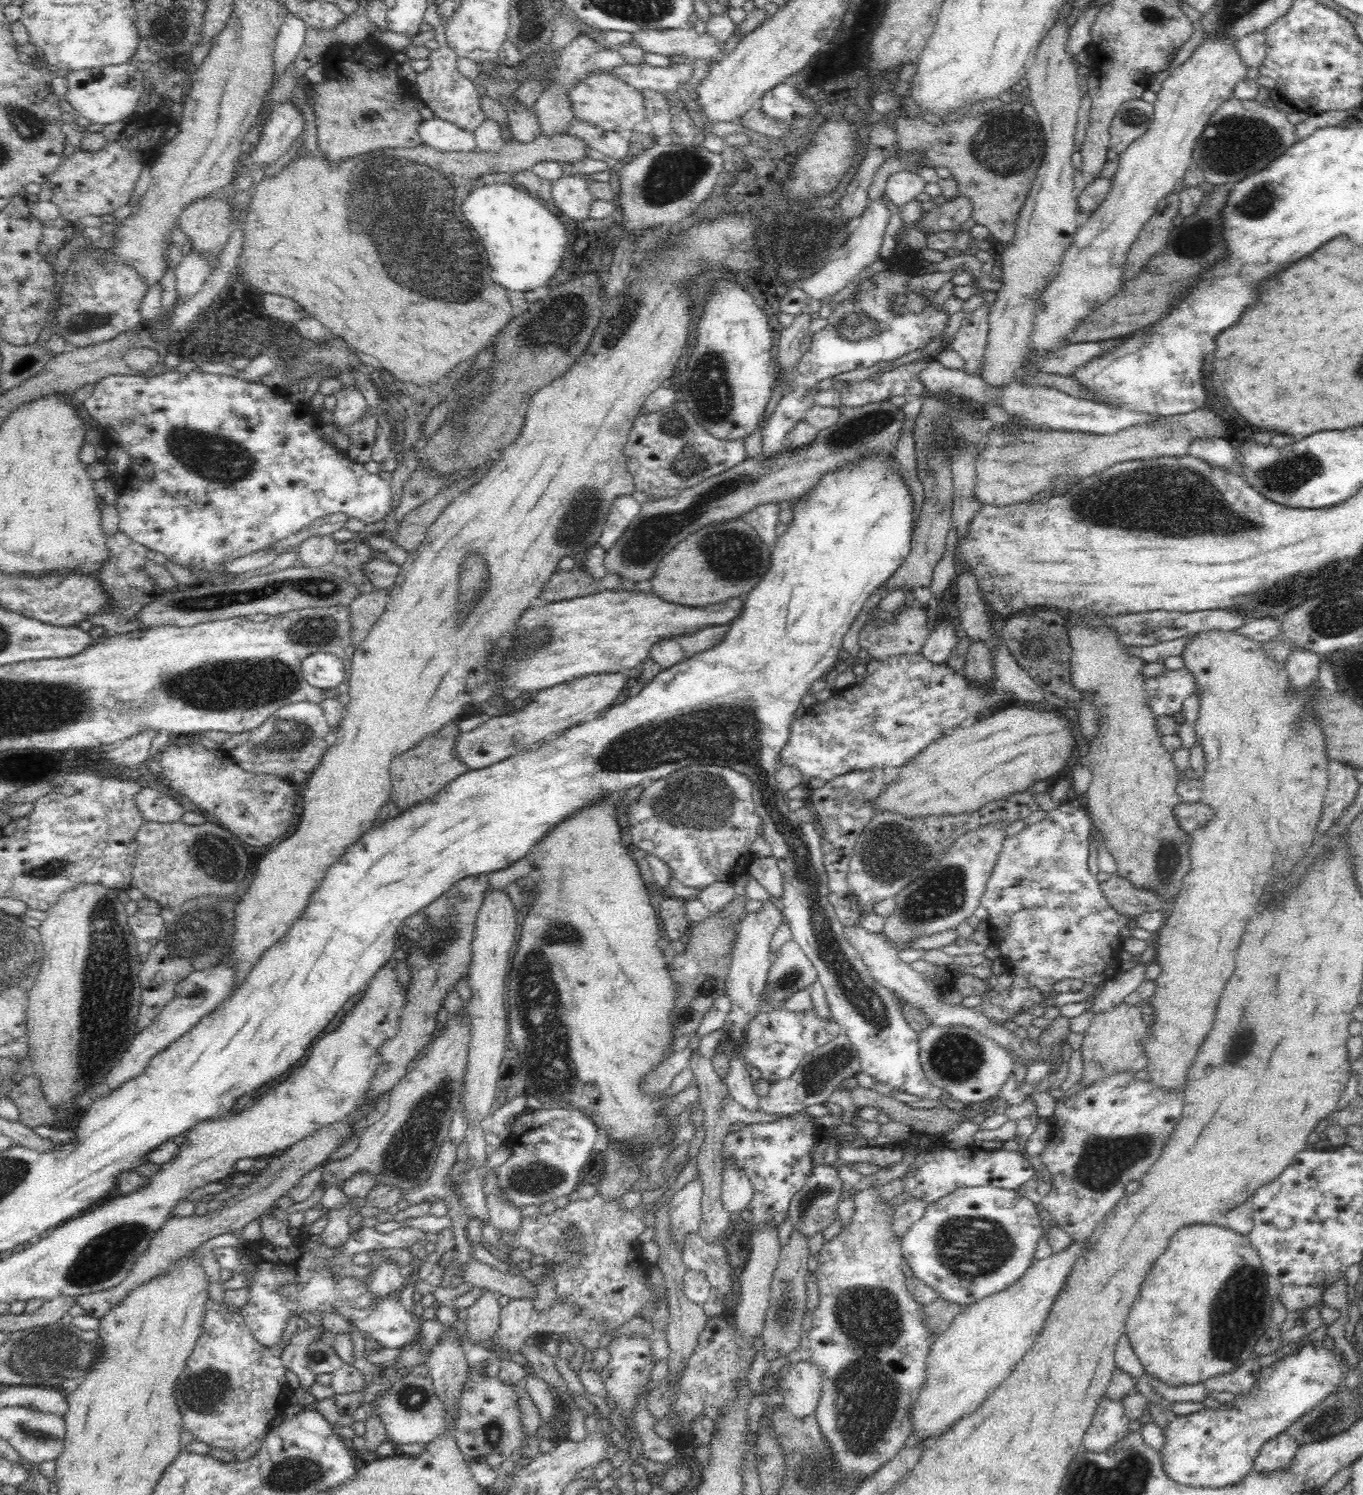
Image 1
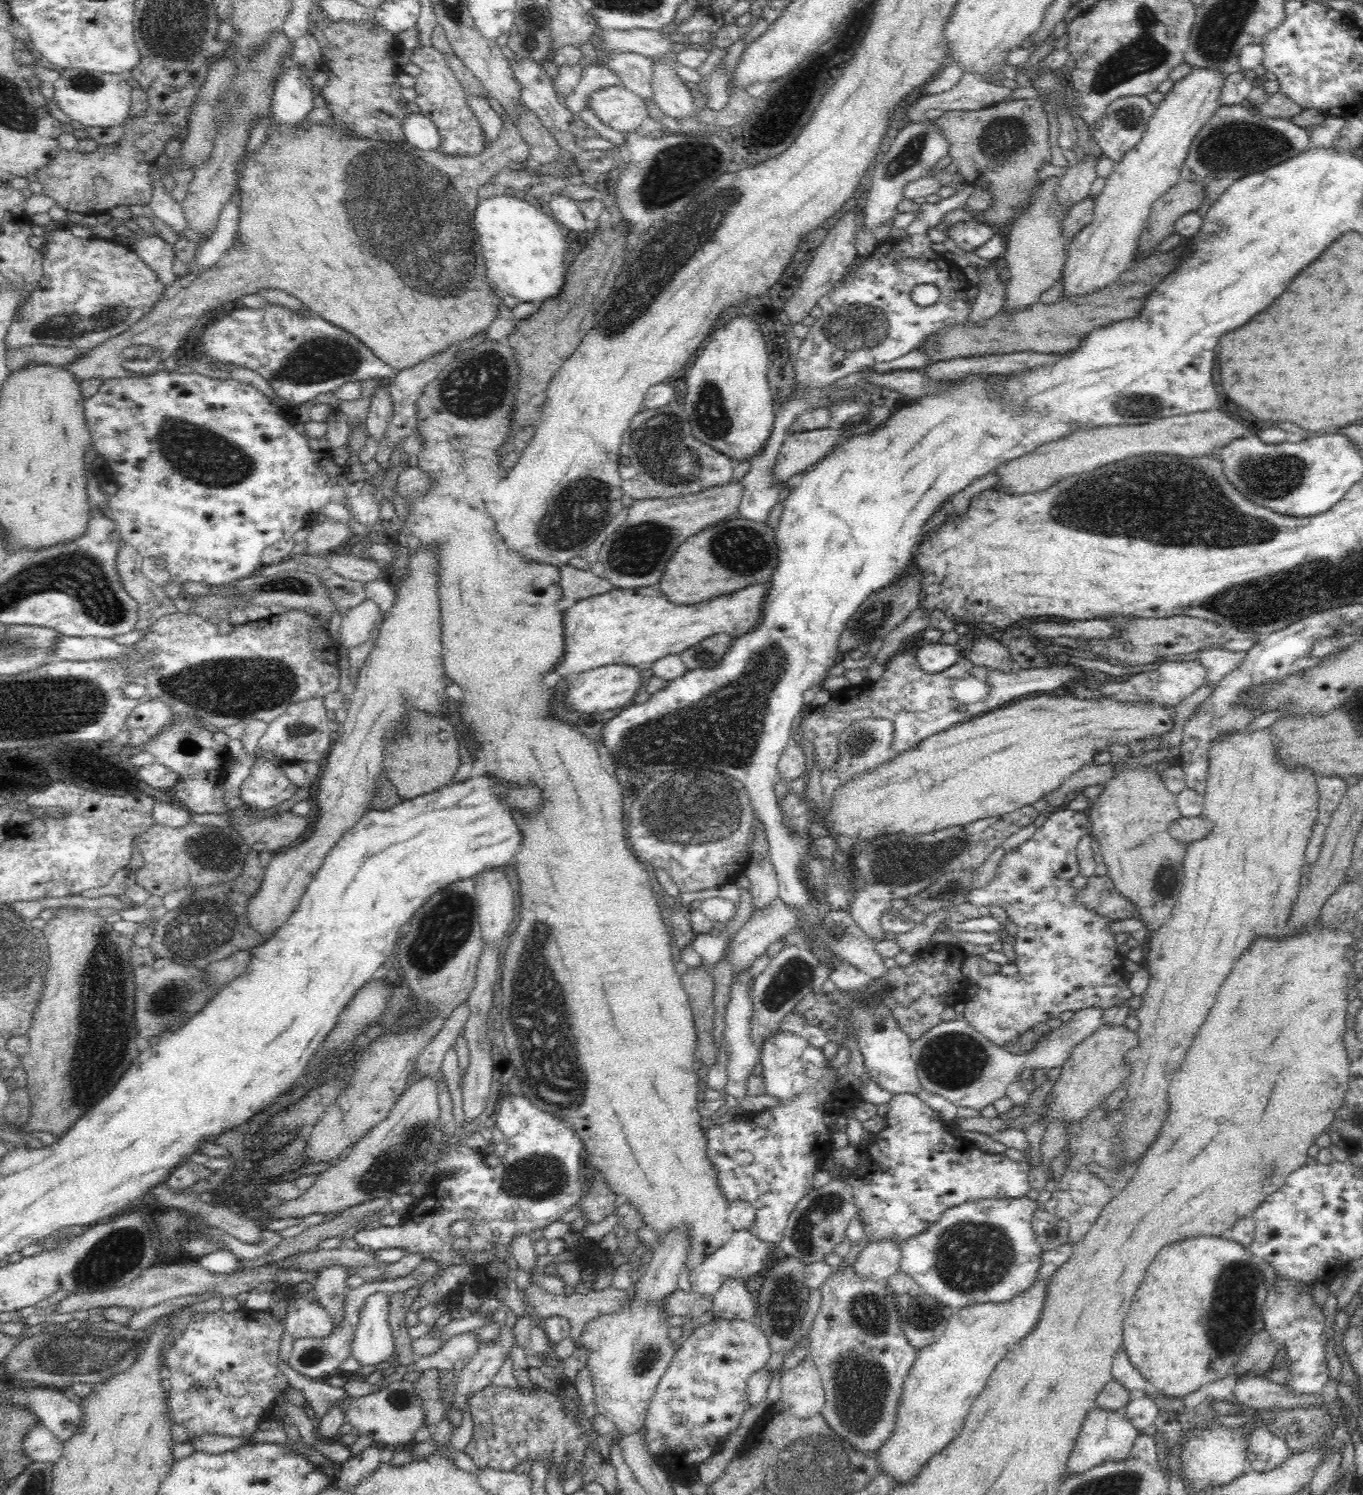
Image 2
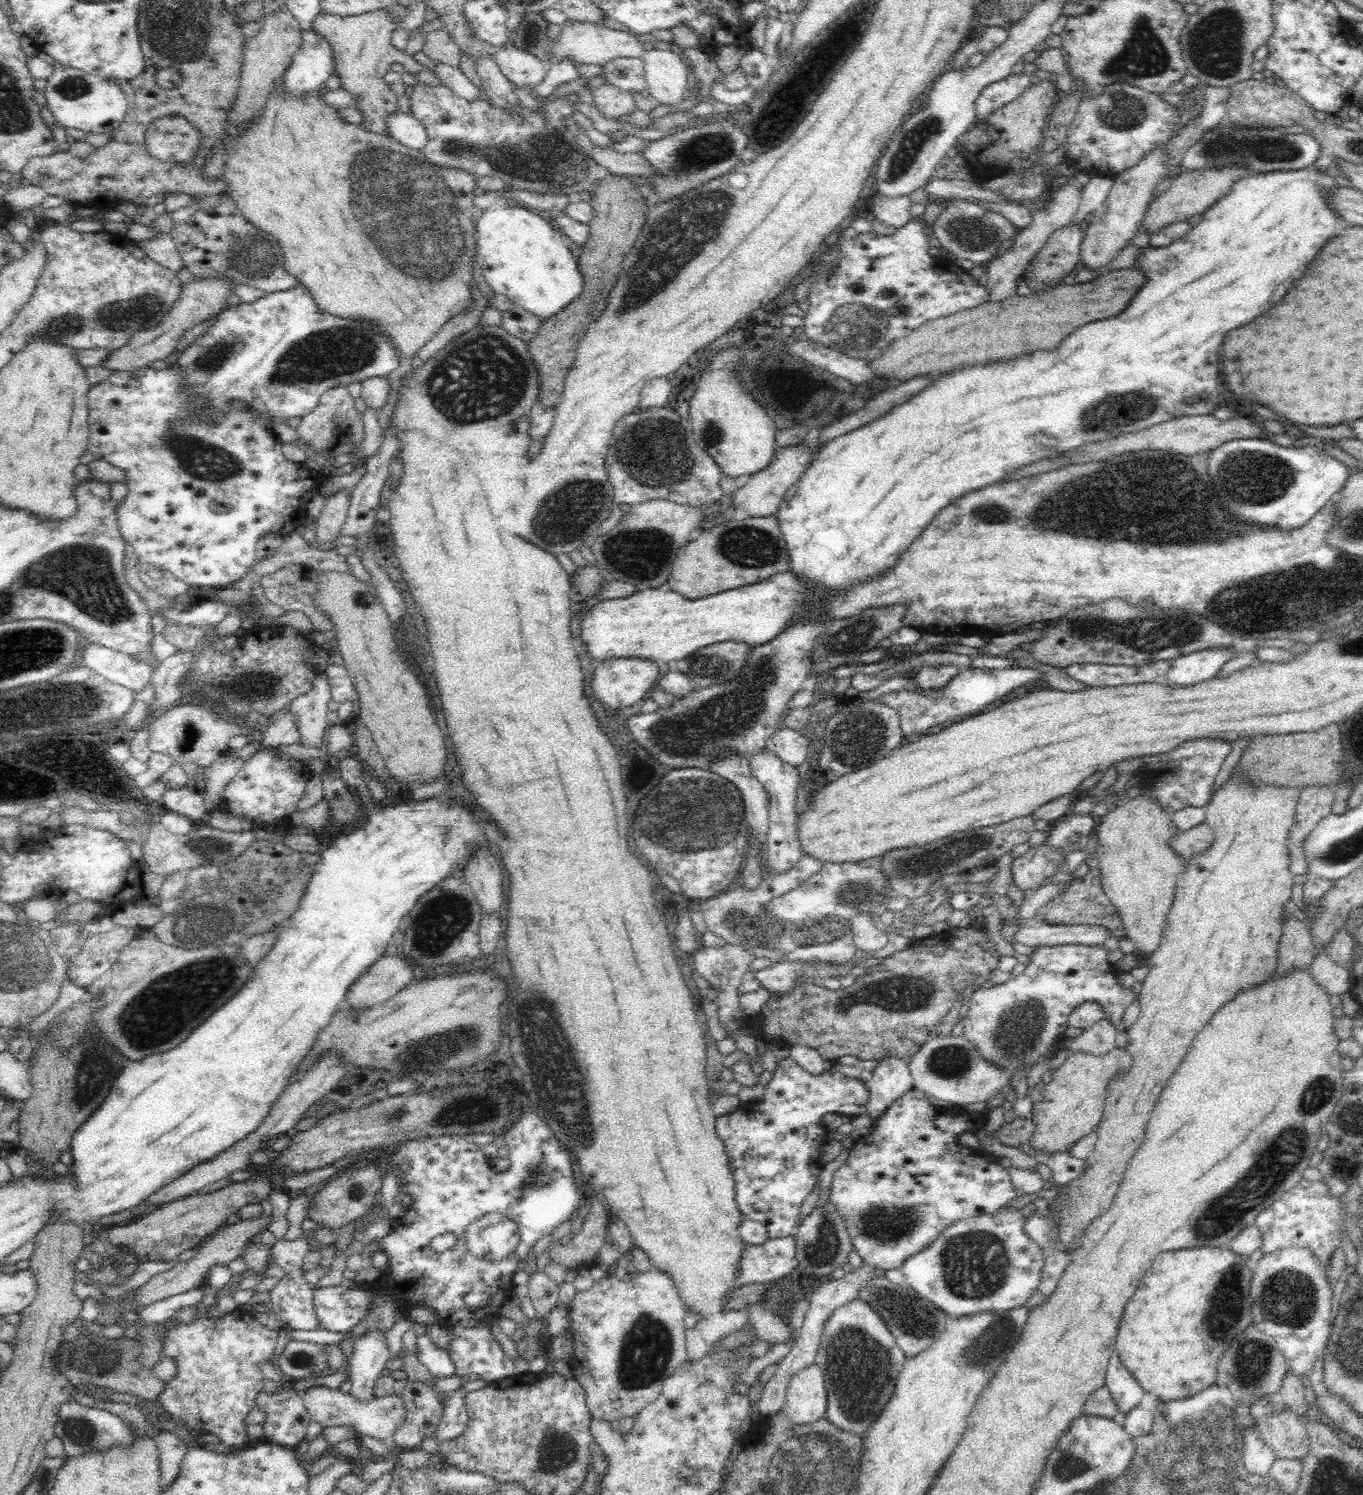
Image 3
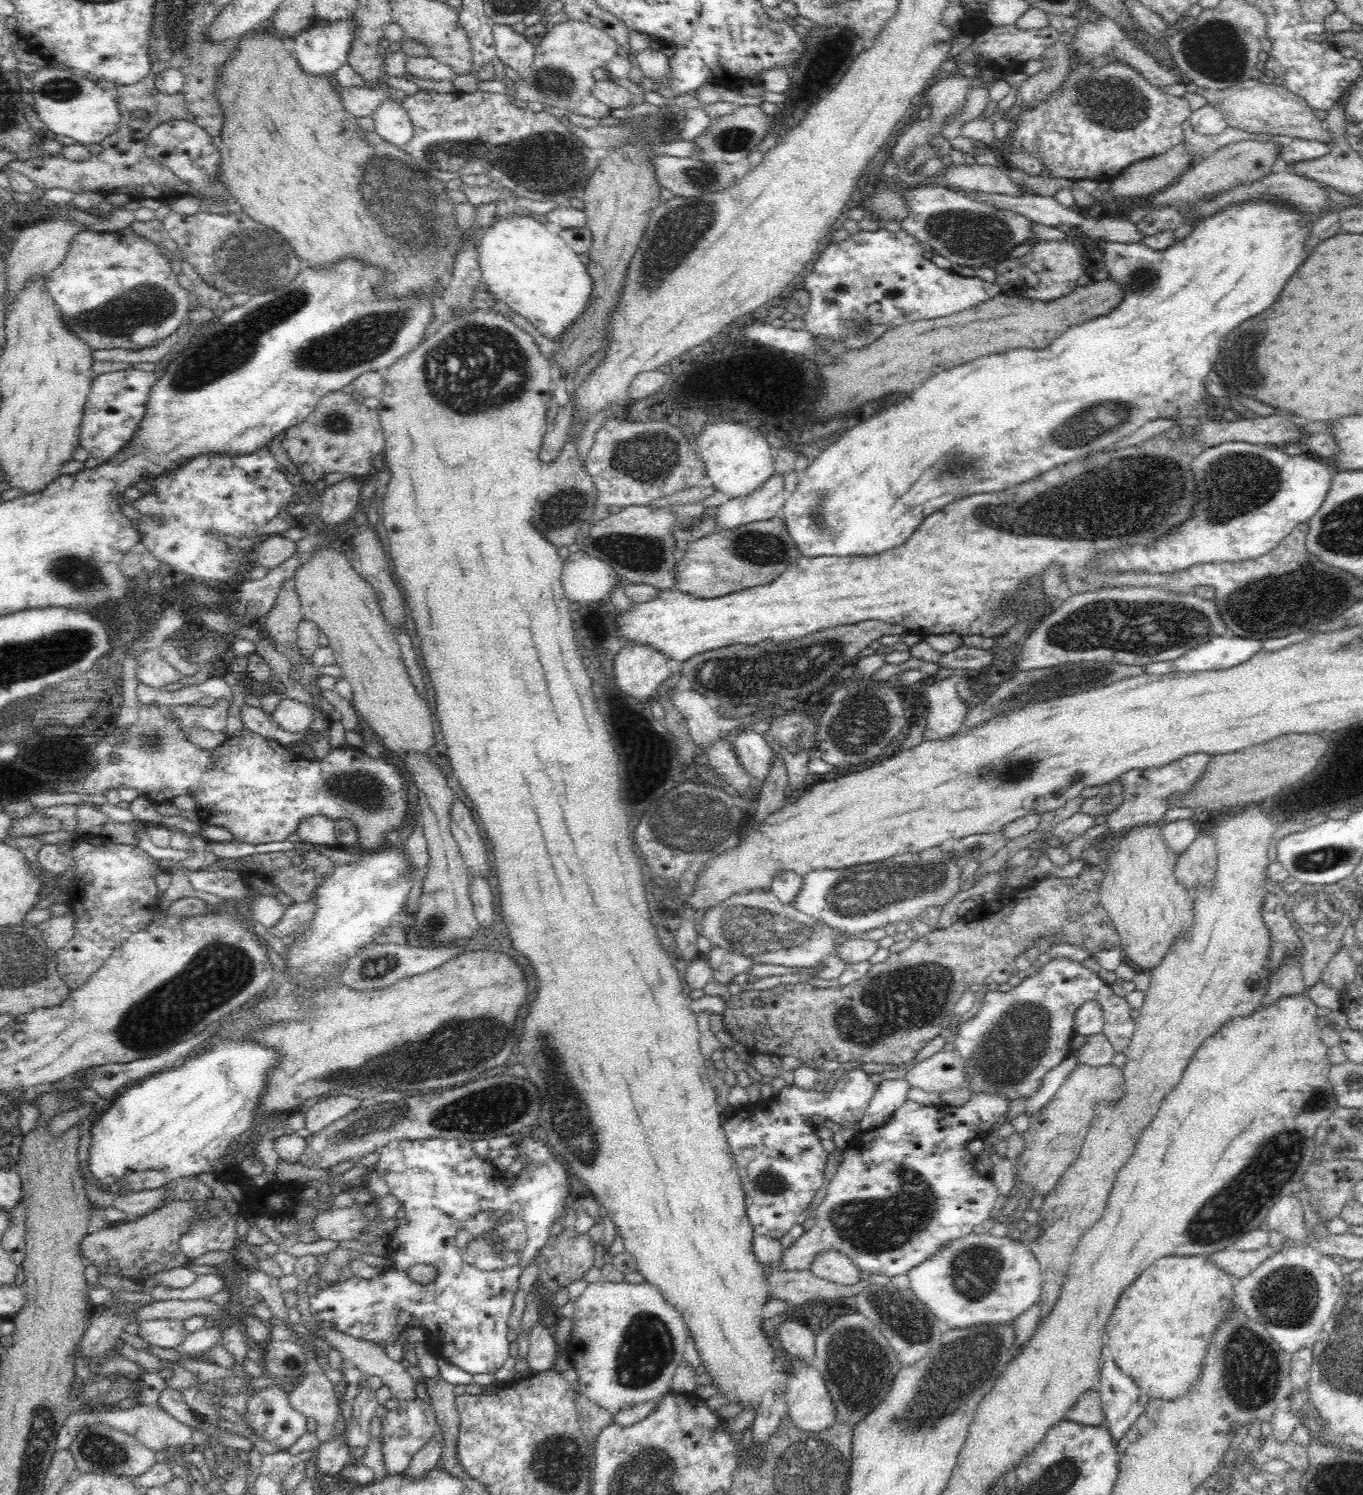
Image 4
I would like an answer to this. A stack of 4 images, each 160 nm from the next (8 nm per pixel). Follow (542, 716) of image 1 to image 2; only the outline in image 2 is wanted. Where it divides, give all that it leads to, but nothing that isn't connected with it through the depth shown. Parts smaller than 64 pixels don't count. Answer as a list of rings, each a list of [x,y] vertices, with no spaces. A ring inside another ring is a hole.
[[[609,664],[602,668],[595,668],[581,672],[569,679],[568,690],[564,692],[562,704],[566,710],[580,714],[594,714],[612,708],[626,706],[632,696],[640,690],[641,672],[638,667],[620,664]]]

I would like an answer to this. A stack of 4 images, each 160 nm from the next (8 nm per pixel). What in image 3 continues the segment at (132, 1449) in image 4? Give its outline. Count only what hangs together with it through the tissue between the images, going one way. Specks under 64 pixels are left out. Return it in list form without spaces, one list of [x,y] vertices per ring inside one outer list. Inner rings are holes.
[[[66,1400],[58,1404],[56,1410],[56,1422],[54,1425],[54,1434],[62,1441],[65,1456],[78,1456],[84,1452],[92,1452],[92,1450],[101,1450],[106,1452],[112,1444],[132,1444],[134,1435],[130,1431],[130,1427],[118,1415],[94,1407],[86,1407],[78,1402]]]

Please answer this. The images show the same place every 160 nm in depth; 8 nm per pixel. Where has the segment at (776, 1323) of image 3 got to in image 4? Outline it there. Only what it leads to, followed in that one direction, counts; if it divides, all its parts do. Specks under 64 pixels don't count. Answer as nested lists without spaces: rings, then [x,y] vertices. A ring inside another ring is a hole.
[[[782,1321],[775,1328],[780,1349],[805,1360],[806,1364],[815,1362],[814,1346],[816,1334],[797,1321]]]

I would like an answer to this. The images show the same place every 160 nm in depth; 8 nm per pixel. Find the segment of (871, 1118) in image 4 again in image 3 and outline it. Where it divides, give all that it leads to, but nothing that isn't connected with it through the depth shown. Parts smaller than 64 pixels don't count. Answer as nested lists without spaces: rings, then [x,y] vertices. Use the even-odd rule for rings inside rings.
[[[885,1055],[876,1062],[877,1066],[867,1084],[869,1102],[866,1114],[877,1119],[894,1100],[913,1090],[914,1086],[907,1058]]]

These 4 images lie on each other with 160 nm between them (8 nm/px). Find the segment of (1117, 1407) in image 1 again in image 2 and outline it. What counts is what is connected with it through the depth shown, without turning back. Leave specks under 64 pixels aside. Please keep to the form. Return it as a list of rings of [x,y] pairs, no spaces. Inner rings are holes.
[[[1097,1406],[1085,1416],[1064,1475],[1068,1476],[1072,1472],[1086,1472],[1088,1468],[1094,1468],[1096,1464],[1102,1464],[1108,1460],[1126,1460],[1138,1435],[1139,1430],[1127,1419],[1123,1411]]]

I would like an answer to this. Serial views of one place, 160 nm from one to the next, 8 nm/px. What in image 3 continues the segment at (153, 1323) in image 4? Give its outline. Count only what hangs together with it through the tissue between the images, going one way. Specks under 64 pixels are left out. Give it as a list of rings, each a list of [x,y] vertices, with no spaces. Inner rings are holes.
[[[237,1308],[228,1314],[215,1318],[196,1318],[191,1323],[170,1327],[163,1334],[163,1354],[176,1361],[176,1376],[164,1387],[158,1400],[162,1408],[170,1414],[170,1420],[189,1430],[202,1434],[216,1434],[220,1447],[234,1450],[249,1440],[246,1432],[246,1417],[256,1407],[257,1396],[263,1389],[261,1364],[274,1363],[274,1348],[278,1331],[260,1323],[255,1314]]]

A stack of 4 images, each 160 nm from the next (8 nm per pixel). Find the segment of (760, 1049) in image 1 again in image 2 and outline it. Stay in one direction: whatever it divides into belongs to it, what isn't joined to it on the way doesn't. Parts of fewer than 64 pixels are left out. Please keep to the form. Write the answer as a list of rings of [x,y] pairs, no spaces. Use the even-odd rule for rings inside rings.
[[[780,1028],[774,1035],[767,1037],[759,1052],[759,1063],[762,1064],[763,1082],[766,1093],[784,1103],[780,1109],[768,1109],[758,1114],[745,1113],[746,1118],[726,1122],[722,1126],[712,1125],[705,1133],[706,1154],[708,1161],[716,1170],[718,1185],[728,1201],[743,1198],[749,1200],[755,1208],[754,1220],[750,1231],[754,1236],[767,1243],[779,1243],[784,1236],[789,1214],[794,1210],[798,1200],[812,1187],[816,1172],[821,1171],[819,1161],[831,1150],[833,1134],[822,1119],[825,1114],[849,1112],[861,1099],[859,1093],[844,1090],[835,1082],[835,1073],[825,1069],[824,1048],[812,1047],[808,1039],[796,1033],[788,1033]],[[749,1152],[754,1157],[750,1164],[741,1164],[739,1154]]]

